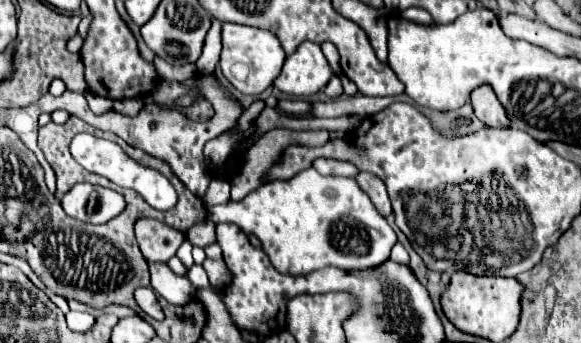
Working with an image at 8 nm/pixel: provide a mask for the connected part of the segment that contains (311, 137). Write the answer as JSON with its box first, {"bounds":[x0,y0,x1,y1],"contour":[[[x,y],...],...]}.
{"bounds":[231,130,329,202],"contour":[[[271,130],[265,132],[265,136],[261,136],[261,140],[257,140],[257,144],[253,144],[253,148],[249,148],[249,152],[245,152],[243,162],[241,162],[241,172],[237,172],[237,176],[233,176],[231,180],[231,200],[233,202],[240,201],[251,191],[255,190],[265,174],[281,160],[281,154],[289,148],[289,146],[309,146],[309,148],[317,148],[329,142],[329,132],[325,130],[315,130],[315,132],[295,132],[295,130]]]}

